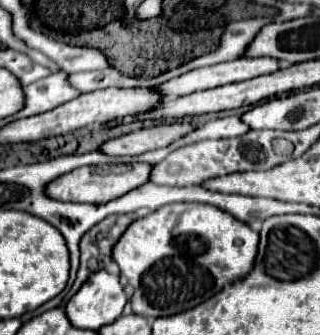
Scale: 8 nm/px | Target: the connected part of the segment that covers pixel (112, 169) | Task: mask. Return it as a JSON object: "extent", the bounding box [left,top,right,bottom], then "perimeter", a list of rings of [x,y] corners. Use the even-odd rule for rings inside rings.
{"extent":[46,164,152,202],"perimeter":[[[104,164],[104,166],[84,166],[72,170],[46,186],[46,194],[60,202],[110,202],[140,184],[148,182],[148,172],[152,170],[150,164]]]}

